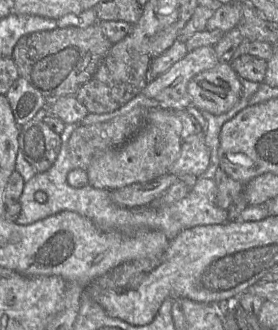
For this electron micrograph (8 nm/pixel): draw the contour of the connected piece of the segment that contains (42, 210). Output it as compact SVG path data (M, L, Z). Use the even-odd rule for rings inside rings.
M140 94L112 112L103 114L88 113L80 122L66 125L64 131L60 134L61 146L59 155L53 165L45 172L35 173L25 183L19 199L21 211L16 223L19 225L29 225L62 211L73 211L87 217L99 229L104 231L136 230L141 228L159 230L164 233L168 243L185 229L202 225L225 224L228 220L228 211L216 204L217 188L214 178L198 177L195 186L188 191L185 197L161 208L151 208L148 206L121 207L112 201L110 191L108 190L94 188L88 184L83 187L74 188L67 183L67 175L73 170L68 150L68 140L73 130L78 125L91 125L109 121L117 116L126 114L137 106L145 107L148 110L150 108L160 108L156 100Z

